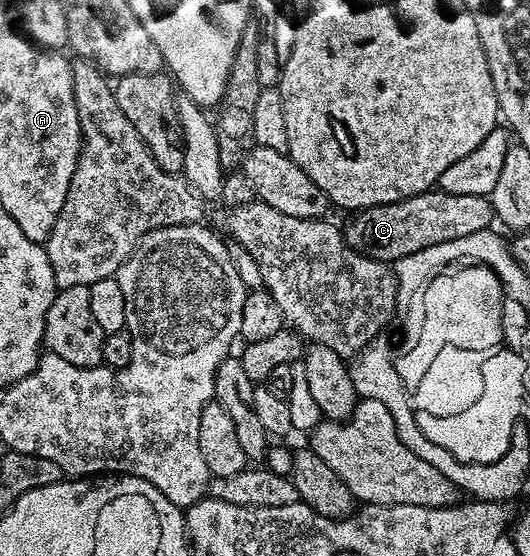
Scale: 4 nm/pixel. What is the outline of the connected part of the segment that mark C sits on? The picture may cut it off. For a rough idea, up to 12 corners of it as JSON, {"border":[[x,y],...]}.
{"border":[[433,188],[355,211],[344,238],[395,264],[493,225],[491,197]]}

